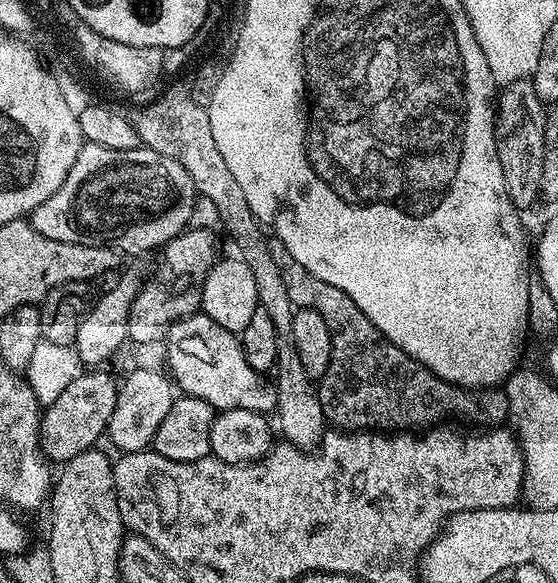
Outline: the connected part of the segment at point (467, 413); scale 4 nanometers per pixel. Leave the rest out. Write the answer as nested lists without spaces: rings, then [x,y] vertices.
[[[278,242],[271,244],[271,253],[283,271],[287,293],[296,309],[308,308],[321,314],[321,322],[329,326],[331,357],[329,366],[318,377],[323,419],[332,429],[344,432],[382,430],[388,434],[426,430],[442,425],[450,416],[468,420],[468,425],[479,430],[490,430],[506,425],[509,420],[509,398],[502,387],[462,388],[442,380],[433,370],[417,362],[401,350],[337,286],[321,282],[317,274],[309,274]]]

